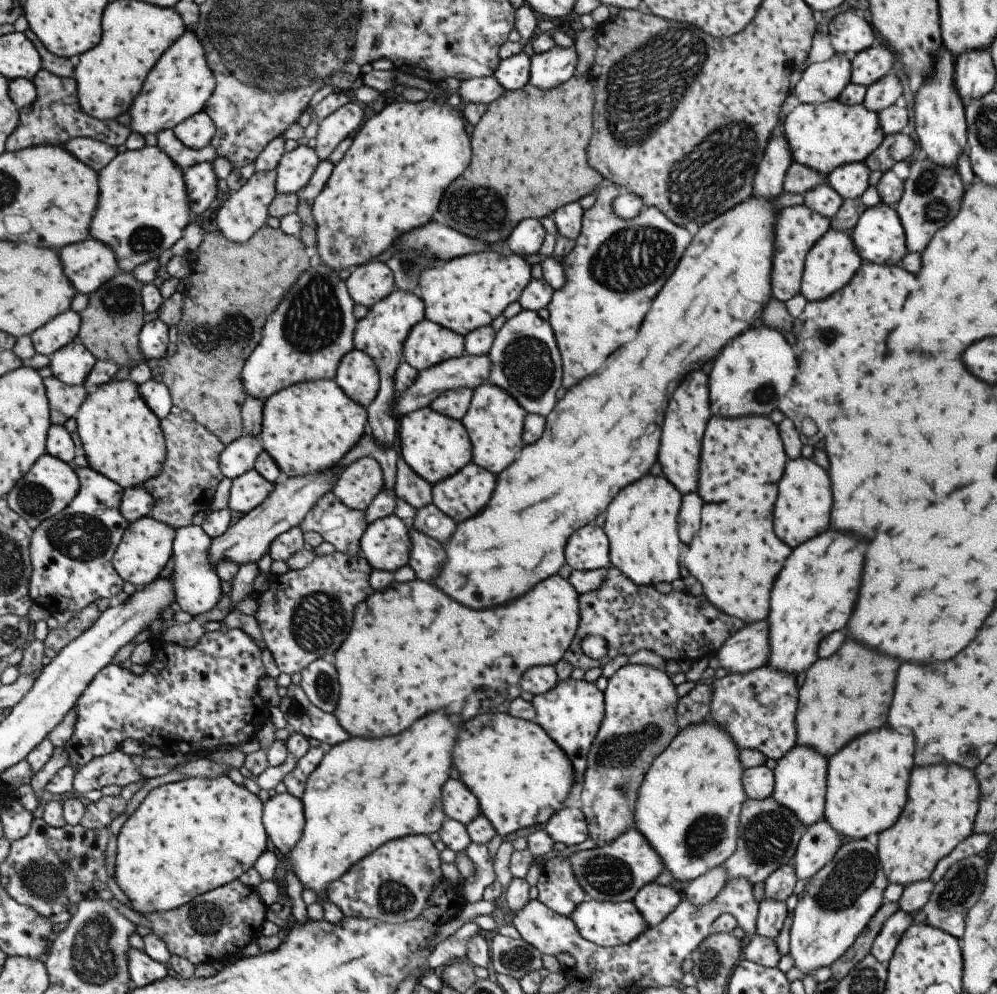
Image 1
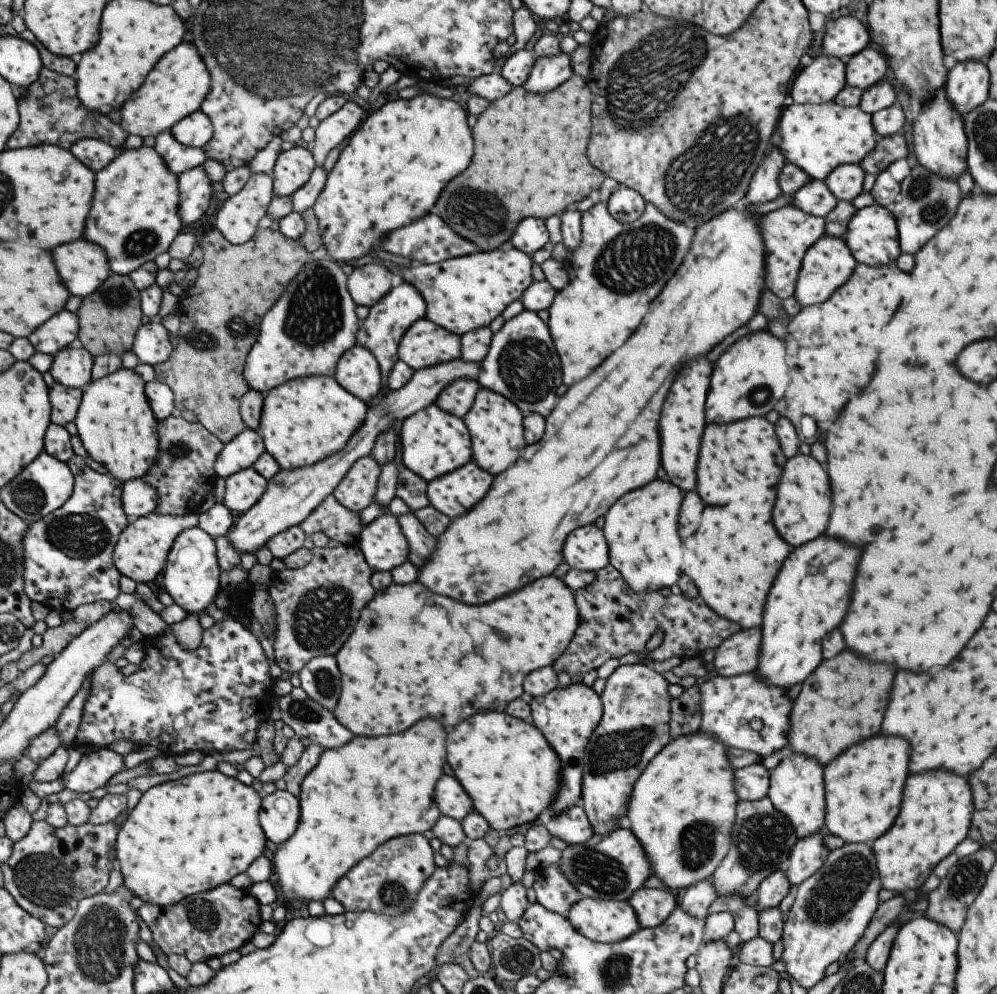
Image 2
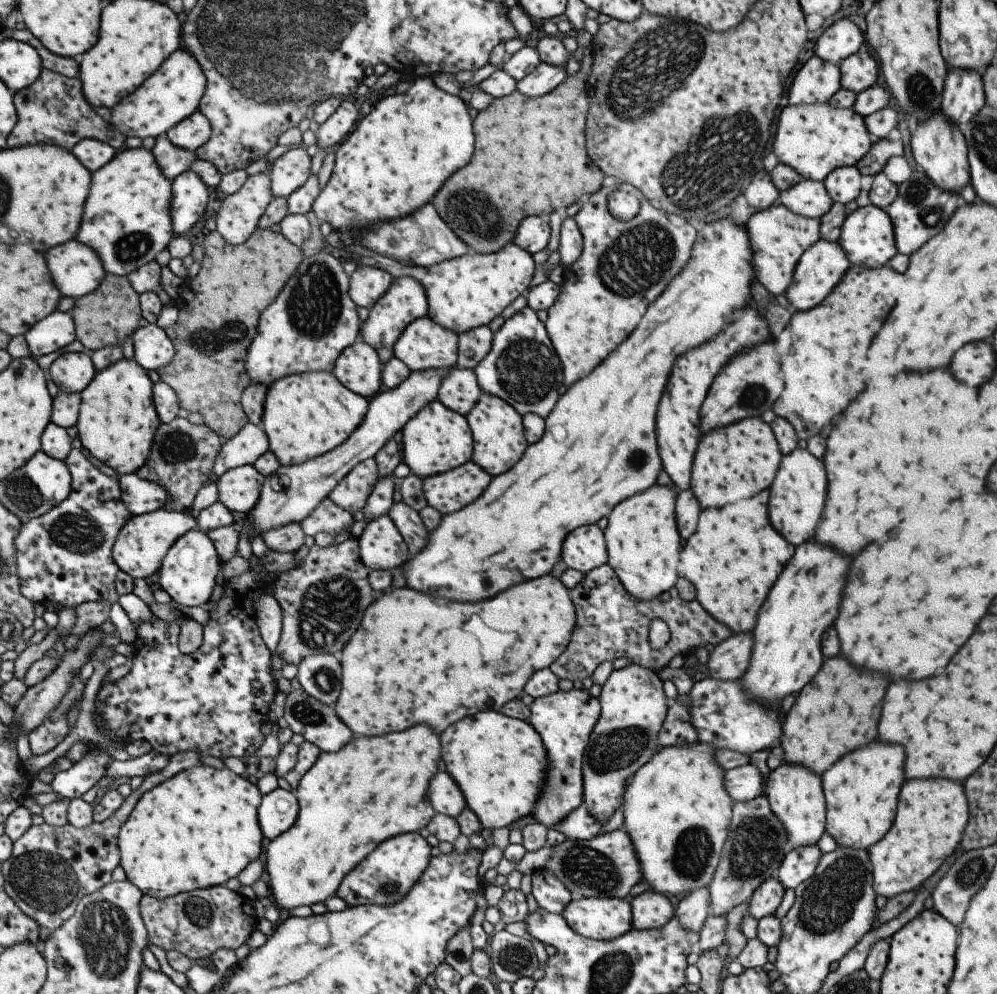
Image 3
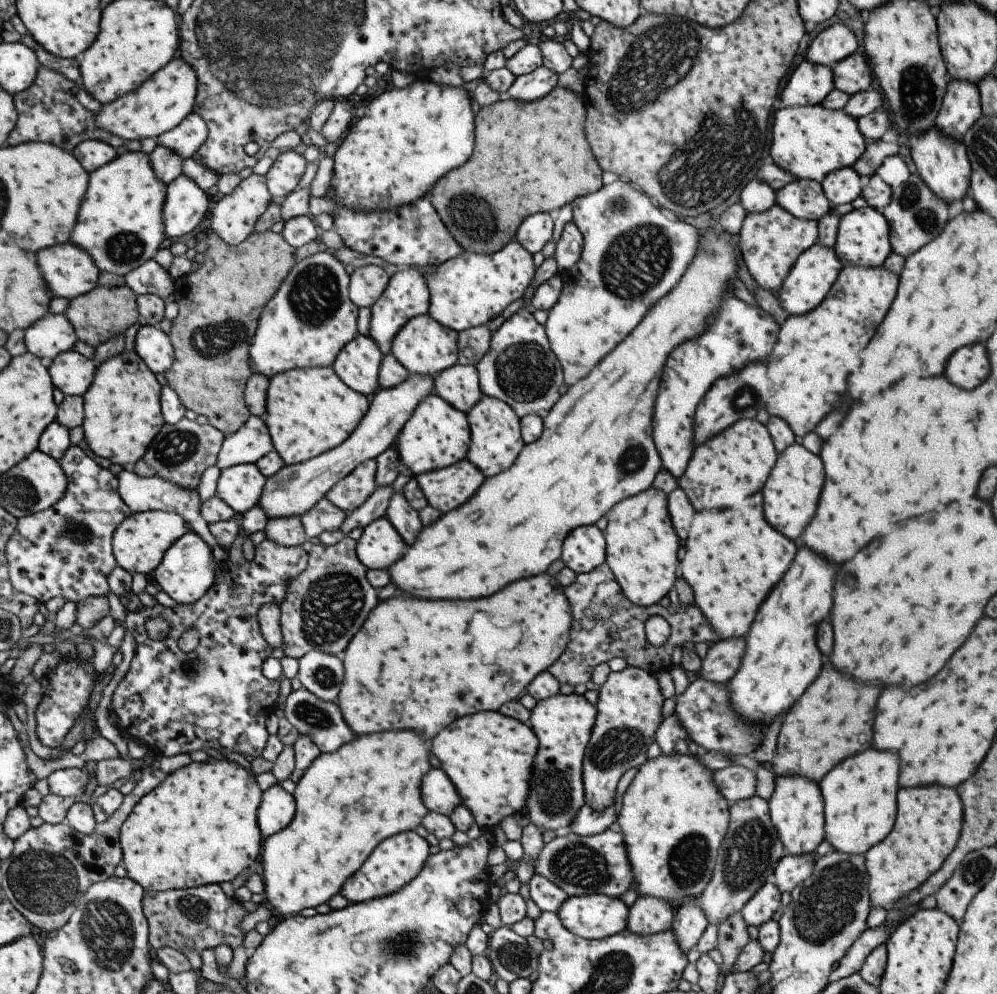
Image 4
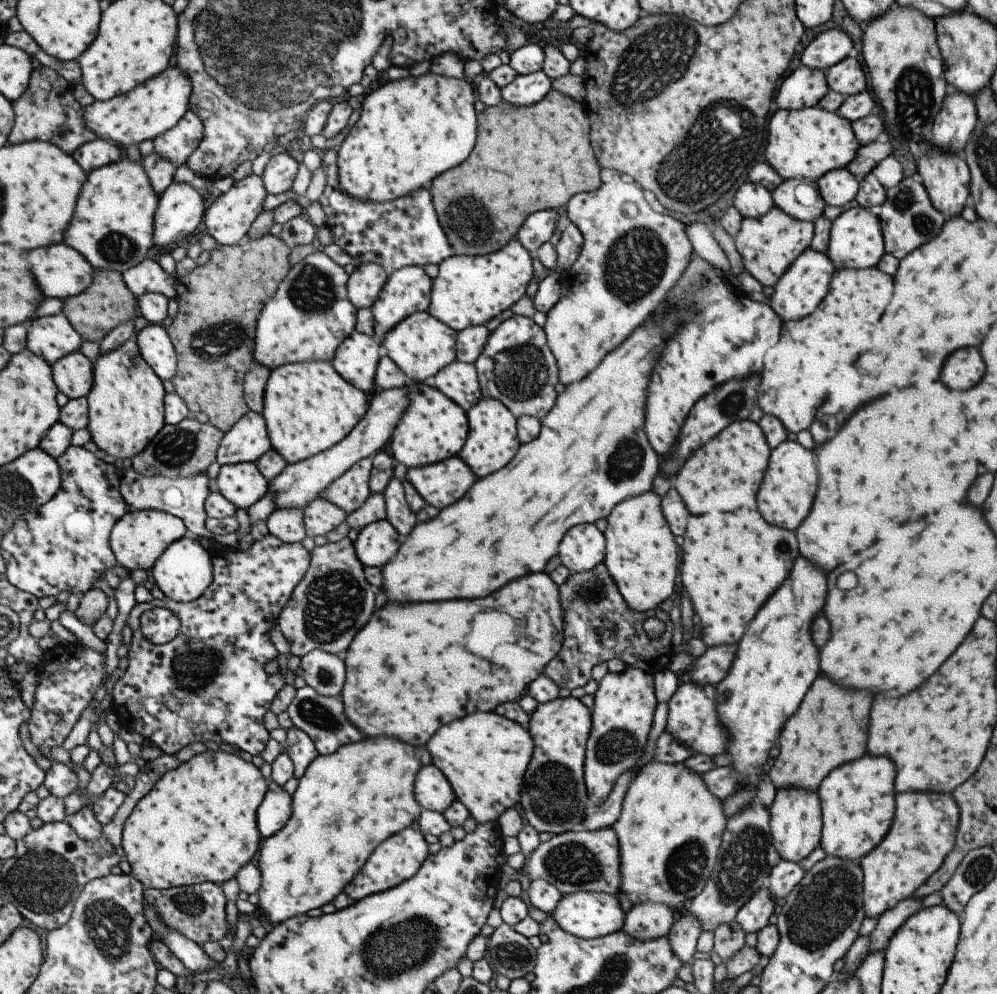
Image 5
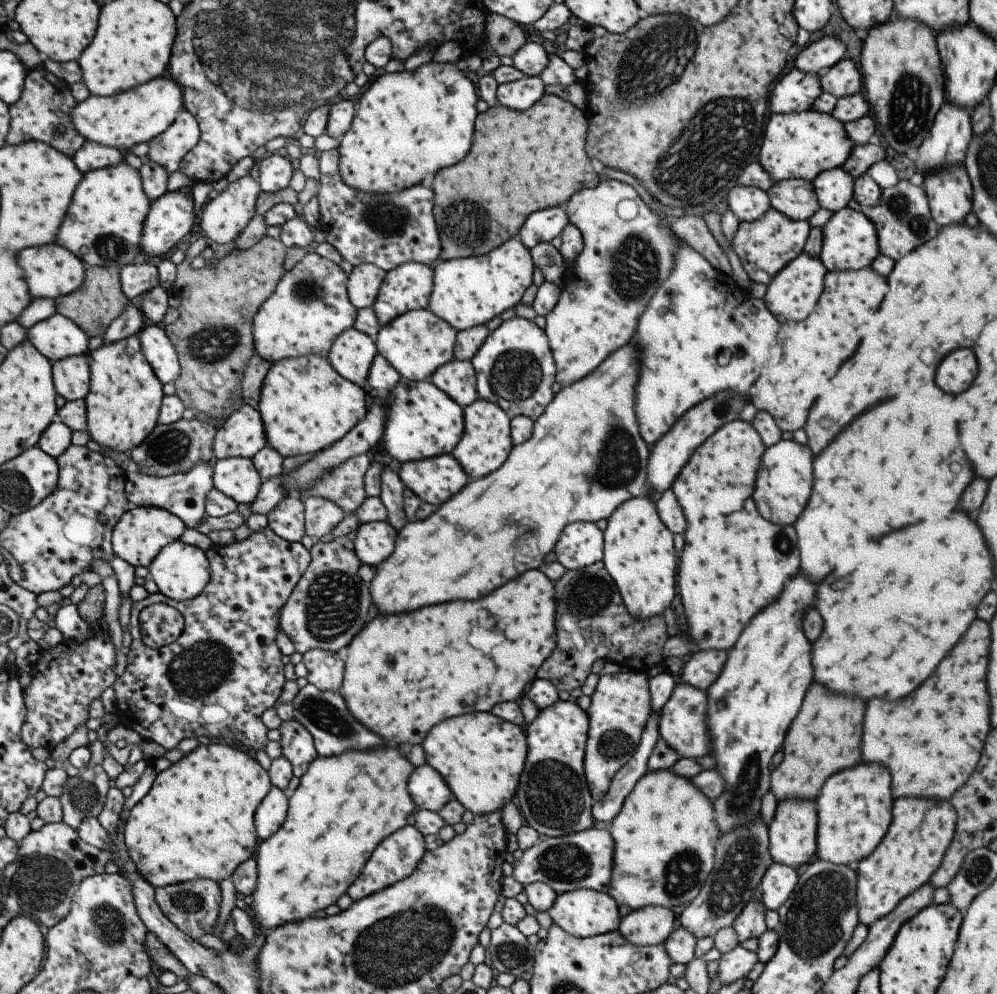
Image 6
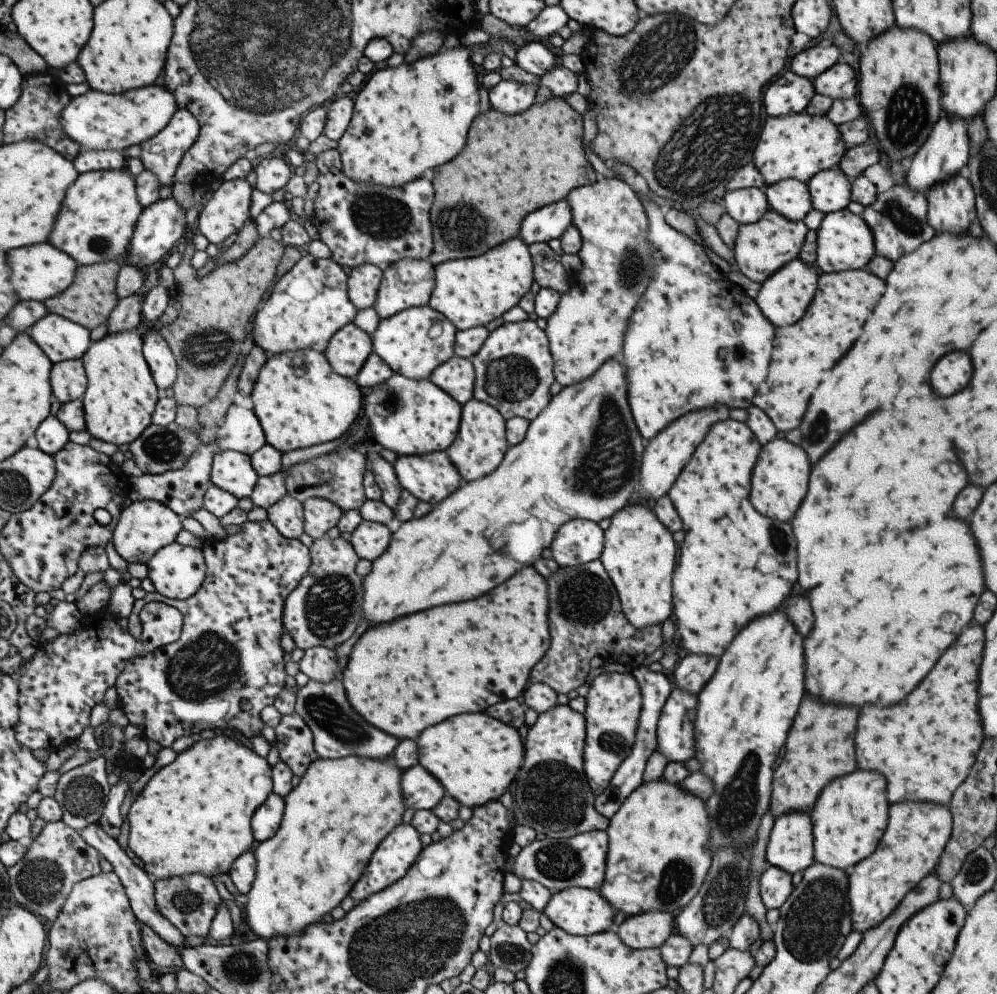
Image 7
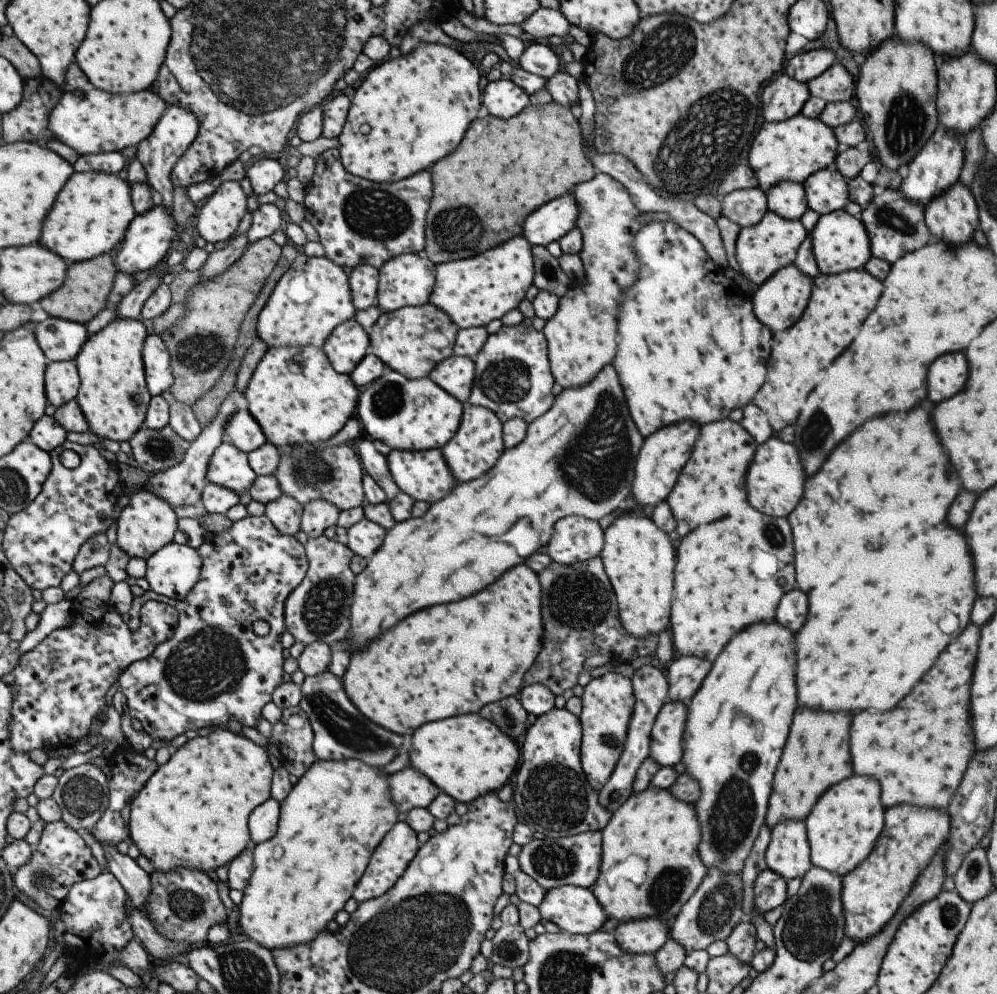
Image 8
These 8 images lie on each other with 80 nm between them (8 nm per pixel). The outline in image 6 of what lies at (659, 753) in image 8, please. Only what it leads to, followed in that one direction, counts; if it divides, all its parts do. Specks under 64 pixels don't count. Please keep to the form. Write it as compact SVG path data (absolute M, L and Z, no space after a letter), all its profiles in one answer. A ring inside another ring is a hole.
M677 681L660 711L659 738L663 739L669 748L675 749L680 758L693 757L696 759L707 756L712 752L706 725L708 714L706 713L706 692L704 690Z

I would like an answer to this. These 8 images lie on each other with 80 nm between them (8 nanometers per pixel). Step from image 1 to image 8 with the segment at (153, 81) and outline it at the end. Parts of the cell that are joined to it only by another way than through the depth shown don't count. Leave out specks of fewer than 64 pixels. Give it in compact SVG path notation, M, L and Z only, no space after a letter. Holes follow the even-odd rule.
M94 87L87 91L64 92L63 99L51 112L50 128L57 140L77 150L79 156L122 152L129 146L143 143L162 119L164 111L165 102L149 89L115 95Z

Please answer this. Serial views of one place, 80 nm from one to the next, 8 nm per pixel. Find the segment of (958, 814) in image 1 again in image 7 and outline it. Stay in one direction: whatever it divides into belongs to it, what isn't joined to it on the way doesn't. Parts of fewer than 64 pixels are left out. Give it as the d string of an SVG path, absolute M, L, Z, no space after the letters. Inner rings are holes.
M897 802L897 804L891 804L887 828L885 828L883 838L879 840L881 846L877 846L865 860L861 859L848 871L847 896L852 910L850 914L852 930L855 929L863 934L887 918L901 902L901 899L911 892L922 878L933 872L938 864L941 851L949 840L951 831L952 816L948 805L938 805L932 802Z

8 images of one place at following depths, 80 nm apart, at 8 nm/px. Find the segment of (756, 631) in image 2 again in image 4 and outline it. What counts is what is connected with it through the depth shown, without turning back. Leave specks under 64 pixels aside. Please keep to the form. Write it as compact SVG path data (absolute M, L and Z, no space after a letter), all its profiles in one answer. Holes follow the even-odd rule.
M739 637L710 644L701 660L699 676L711 682L727 683L739 668L745 643L745 637Z

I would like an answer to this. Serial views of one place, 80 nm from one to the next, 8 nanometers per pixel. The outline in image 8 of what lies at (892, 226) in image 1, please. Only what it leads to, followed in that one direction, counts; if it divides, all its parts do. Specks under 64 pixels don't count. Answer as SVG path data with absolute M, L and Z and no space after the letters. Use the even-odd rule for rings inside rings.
M844 209L819 215L809 234L811 235L811 250L818 271L823 275L861 269L871 257L869 237L863 223L849 215Z

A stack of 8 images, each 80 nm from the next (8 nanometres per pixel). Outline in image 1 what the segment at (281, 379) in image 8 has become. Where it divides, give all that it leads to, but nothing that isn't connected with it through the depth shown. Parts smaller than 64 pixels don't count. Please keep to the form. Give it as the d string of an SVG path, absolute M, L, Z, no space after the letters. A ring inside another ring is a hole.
M334 380L305 381L282 388L264 400L260 436L263 450L275 461L282 477L302 477L327 471L354 446L367 431L366 409L352 401Z

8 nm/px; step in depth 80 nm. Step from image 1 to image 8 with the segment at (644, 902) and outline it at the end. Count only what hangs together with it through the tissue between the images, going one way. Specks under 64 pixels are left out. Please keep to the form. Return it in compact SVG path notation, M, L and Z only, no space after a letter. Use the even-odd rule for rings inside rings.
M643 918L618 924L611 934L625 953L653 955L668 940L668 926L657 918Z

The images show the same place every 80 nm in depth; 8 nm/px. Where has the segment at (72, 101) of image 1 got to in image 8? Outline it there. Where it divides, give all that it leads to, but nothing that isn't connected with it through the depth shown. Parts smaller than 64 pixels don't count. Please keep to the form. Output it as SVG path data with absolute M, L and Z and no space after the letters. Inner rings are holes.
M44 77L27 79L26 93L23 103L13 112L5 114L2 119L2 127L4 130L4 143L15 143L20 141L27 141L42 145L43 148L49 148L57 152L64 160L75 164L80 156L67 144L63 144L61 140L57 140L53 136L50 128L51 112L54 111L55 106L63 99L64 90L59 88L57 84L51 82Z

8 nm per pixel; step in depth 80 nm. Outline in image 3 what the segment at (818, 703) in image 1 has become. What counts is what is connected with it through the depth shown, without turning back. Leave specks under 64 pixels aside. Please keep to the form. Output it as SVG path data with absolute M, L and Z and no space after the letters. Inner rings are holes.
M835 656L831 660L825 660L819 668L819 672L813 676L809 684L800 688L789 712L786 712L782 723L782 735L780 746L783 750L782 762L803 765L806 769L821 776L839 756L843 756L849 750L861 748L863 744L877 738L877 720L881 710L881 698L885 694L885 688L889 686L889 678L883 674L871 674L853 668L843 656Z

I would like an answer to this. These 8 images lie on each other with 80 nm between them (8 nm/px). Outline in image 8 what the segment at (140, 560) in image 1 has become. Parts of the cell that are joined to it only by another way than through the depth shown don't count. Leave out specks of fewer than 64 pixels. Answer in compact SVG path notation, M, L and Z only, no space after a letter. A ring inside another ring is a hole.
M146 490L128 495L128 501L128 505L124 507L116 522L117 542L121 550L127 552L131 558L143 558L147 561L147 558L159 551L159 548L166 547L169 542L172 542L173 532L177 530L177 518L165 500L157 498L155 494Z

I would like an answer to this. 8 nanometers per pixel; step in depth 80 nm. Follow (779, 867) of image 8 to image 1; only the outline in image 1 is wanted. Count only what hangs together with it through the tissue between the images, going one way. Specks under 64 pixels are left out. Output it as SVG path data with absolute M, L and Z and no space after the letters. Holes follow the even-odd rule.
M797 745L776 760L772 770L773 792L770 794L781 806L791 810L805 828L824 818L827 758L814 748Z

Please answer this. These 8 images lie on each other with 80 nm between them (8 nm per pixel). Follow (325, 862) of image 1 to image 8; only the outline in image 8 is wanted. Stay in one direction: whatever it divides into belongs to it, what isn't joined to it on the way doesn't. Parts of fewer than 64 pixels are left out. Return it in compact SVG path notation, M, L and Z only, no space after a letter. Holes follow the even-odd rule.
M315 760L307 771L299 778L297 784L292 786L291 791L287 794L285 800L279 803L279 817L275 835L265 842L261 842L254 846L251 850L251 864L253 864L253 874L249 876L247 886L241 890L243 898L239 904L239 914L237 924L241 928L249 940L257 942L257 944L267 948L267 950L275 950L275 948L295 948L299 944L311 944L311 940L315 940L315 936L319 936L319 932L325 928L325 924L335 916L337 910L343 908L345 900L351 896L355 882L361 878L367 860L373 852L373 848L379 845L379 842L386 836L386 833L398 822L397 808L393 808L395 804L391 804L391 798L387 796L387 777L379 772L378 768L369 768L369 766L359 762L359 760L339 760L331 762L323 762Z

